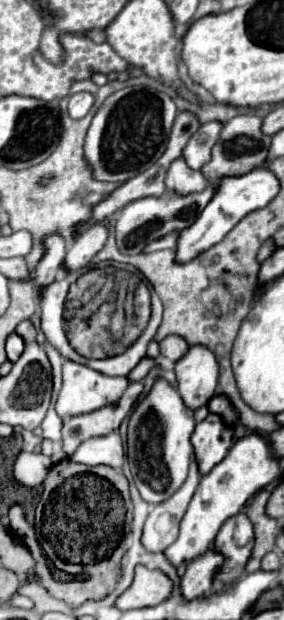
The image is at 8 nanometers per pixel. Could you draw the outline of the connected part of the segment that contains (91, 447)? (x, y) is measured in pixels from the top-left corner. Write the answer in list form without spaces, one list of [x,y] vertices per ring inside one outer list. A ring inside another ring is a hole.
[[[113,431],[113,435],[107,435],[101,439],[89,439],[81,443],[81,447],[73,453],[71,459],[83,465],[121,467],[125,461],[125,449],[123,449],[121,435]]]

